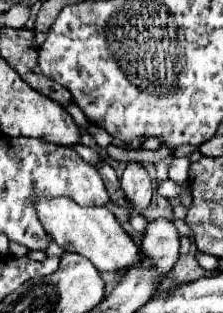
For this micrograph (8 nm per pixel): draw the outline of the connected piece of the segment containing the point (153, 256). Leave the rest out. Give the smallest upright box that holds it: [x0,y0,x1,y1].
[141,218,179,274]

